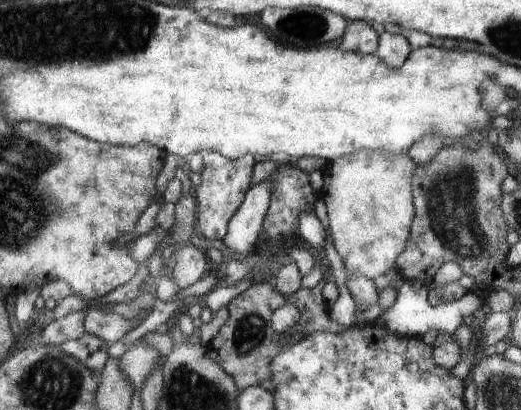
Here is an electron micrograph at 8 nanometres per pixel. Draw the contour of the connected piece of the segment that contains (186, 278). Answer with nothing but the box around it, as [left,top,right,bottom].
[167,244,210,289]

